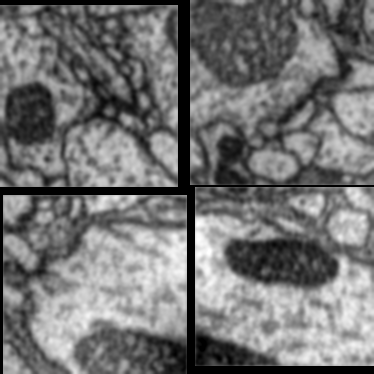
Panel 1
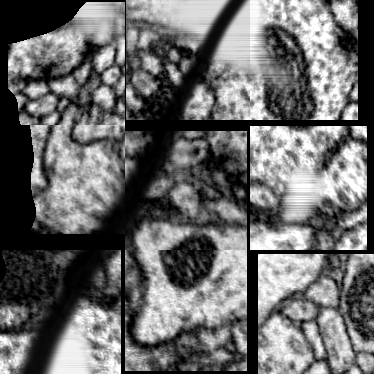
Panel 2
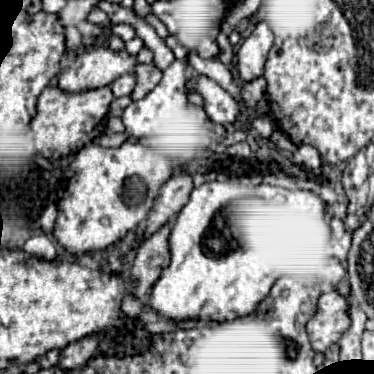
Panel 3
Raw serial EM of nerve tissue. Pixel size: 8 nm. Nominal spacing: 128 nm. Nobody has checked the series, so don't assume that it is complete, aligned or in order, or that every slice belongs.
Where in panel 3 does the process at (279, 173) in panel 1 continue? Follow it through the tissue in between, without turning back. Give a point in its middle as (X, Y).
(162, 112)

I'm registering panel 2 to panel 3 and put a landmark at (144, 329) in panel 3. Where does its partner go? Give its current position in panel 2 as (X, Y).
(113, 373)

